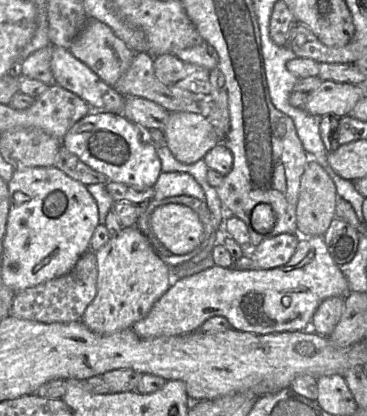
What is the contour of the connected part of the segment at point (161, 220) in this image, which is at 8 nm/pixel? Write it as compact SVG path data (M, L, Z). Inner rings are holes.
M160 206L151 214L150 224L157 239L174 255L188 254L203 242L202 222L188 206Z

